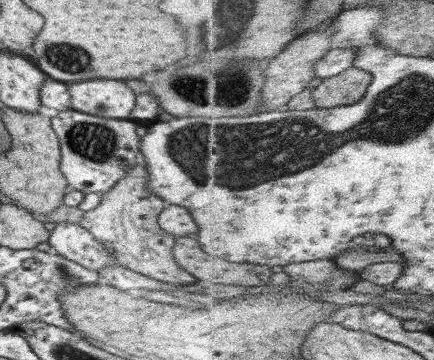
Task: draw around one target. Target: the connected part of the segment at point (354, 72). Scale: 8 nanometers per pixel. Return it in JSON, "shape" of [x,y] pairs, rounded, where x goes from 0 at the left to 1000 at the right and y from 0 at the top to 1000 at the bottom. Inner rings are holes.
{"shape":[[[813,186],[774,214],[751,217],[724,256],[730,297],[767,300],[823,289],[850,253],[859,203]]]}

